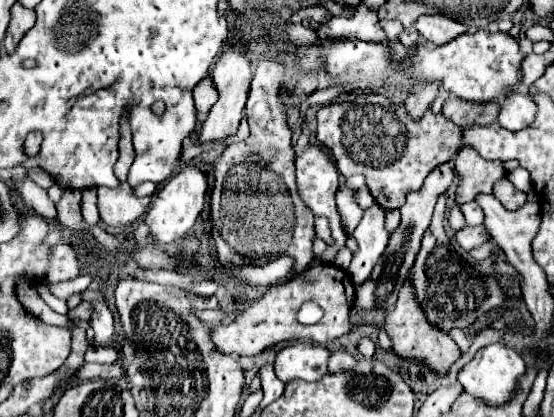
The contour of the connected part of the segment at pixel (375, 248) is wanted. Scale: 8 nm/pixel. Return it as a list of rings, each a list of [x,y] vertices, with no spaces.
[[[373,204],[363,212],[361,222],[357,224],[353,238],[359,244],[359,250],[353,254],[349,276],[355,286],[363,284],[371,276],[371,268],[379,262],[379,256],[383,256],[389,234],[385,230],[385,210],[379,208],[379,204]]]

